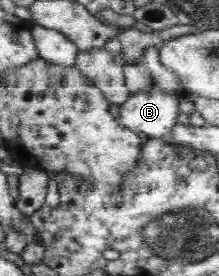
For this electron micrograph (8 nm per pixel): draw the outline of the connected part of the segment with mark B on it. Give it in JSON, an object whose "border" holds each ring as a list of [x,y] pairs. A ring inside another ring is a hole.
{"border":[[[153,85],[148,90],[135,92],[131,95],[131,99],[119,109],[118,123],[141,135],[163,139],[165,136],[171,135],[179,124],[179,115],[182,112],[181,103],[185,97],[186,93],[184,92],[164,90]]]}

